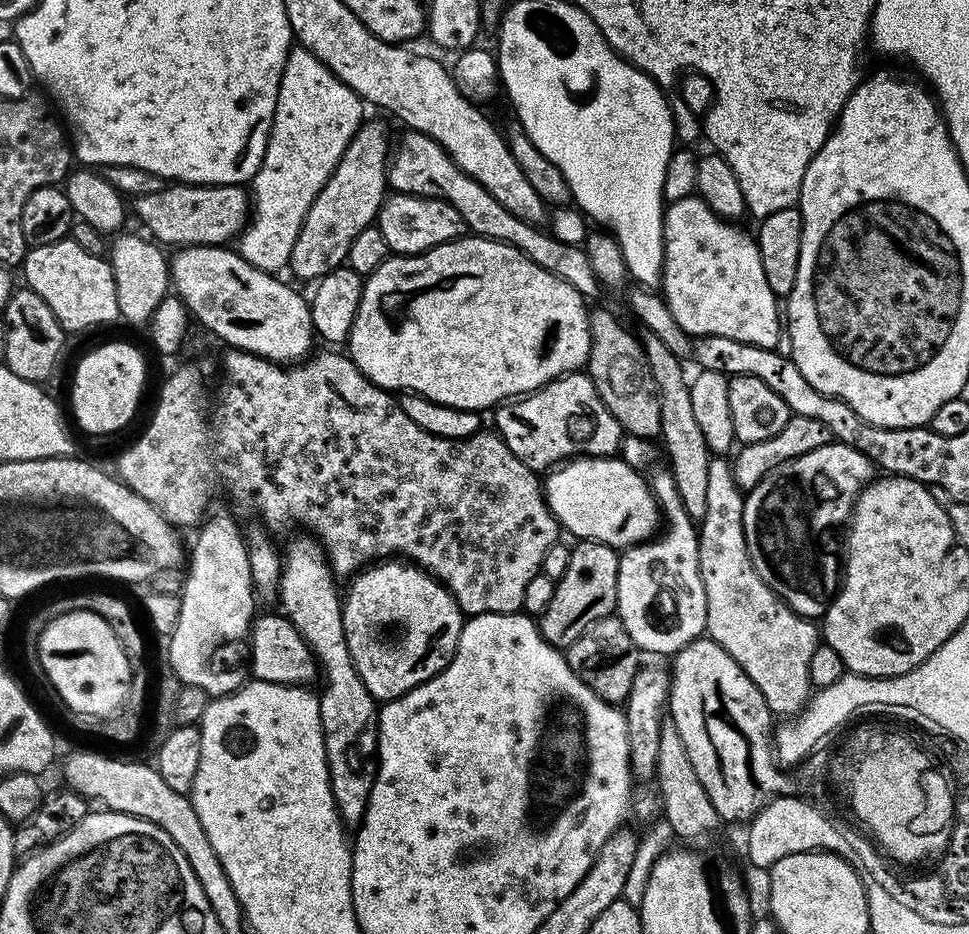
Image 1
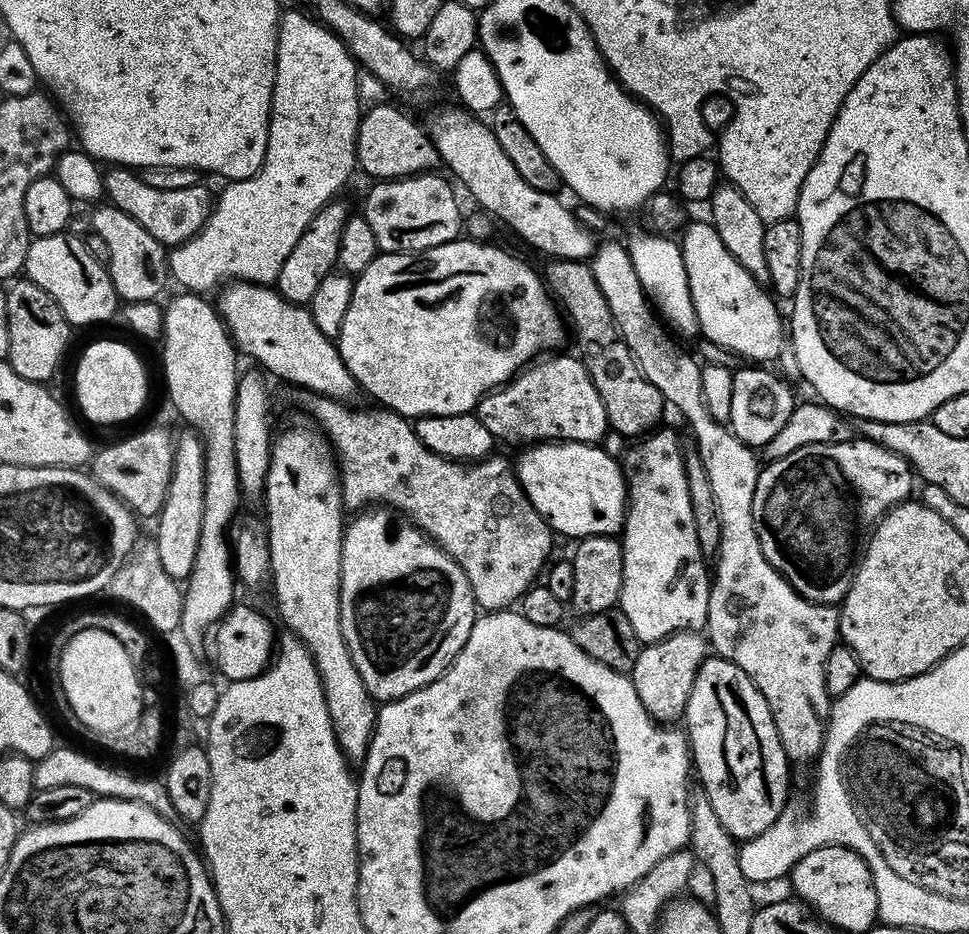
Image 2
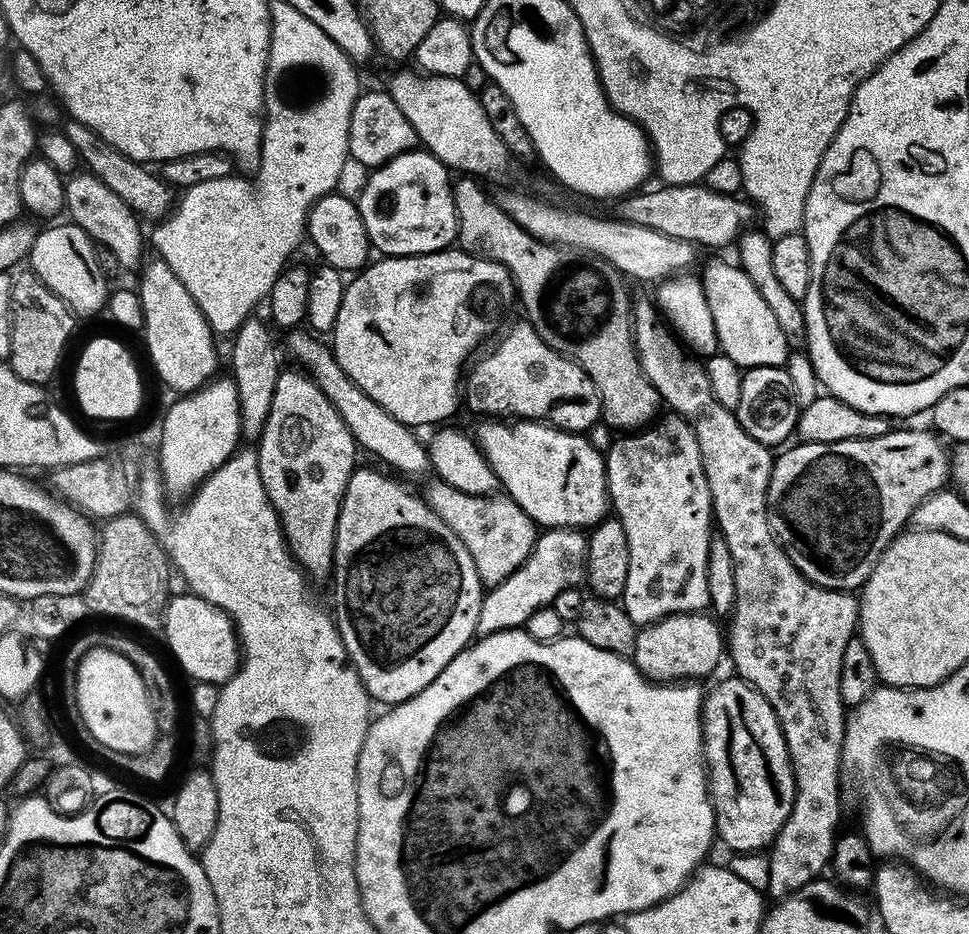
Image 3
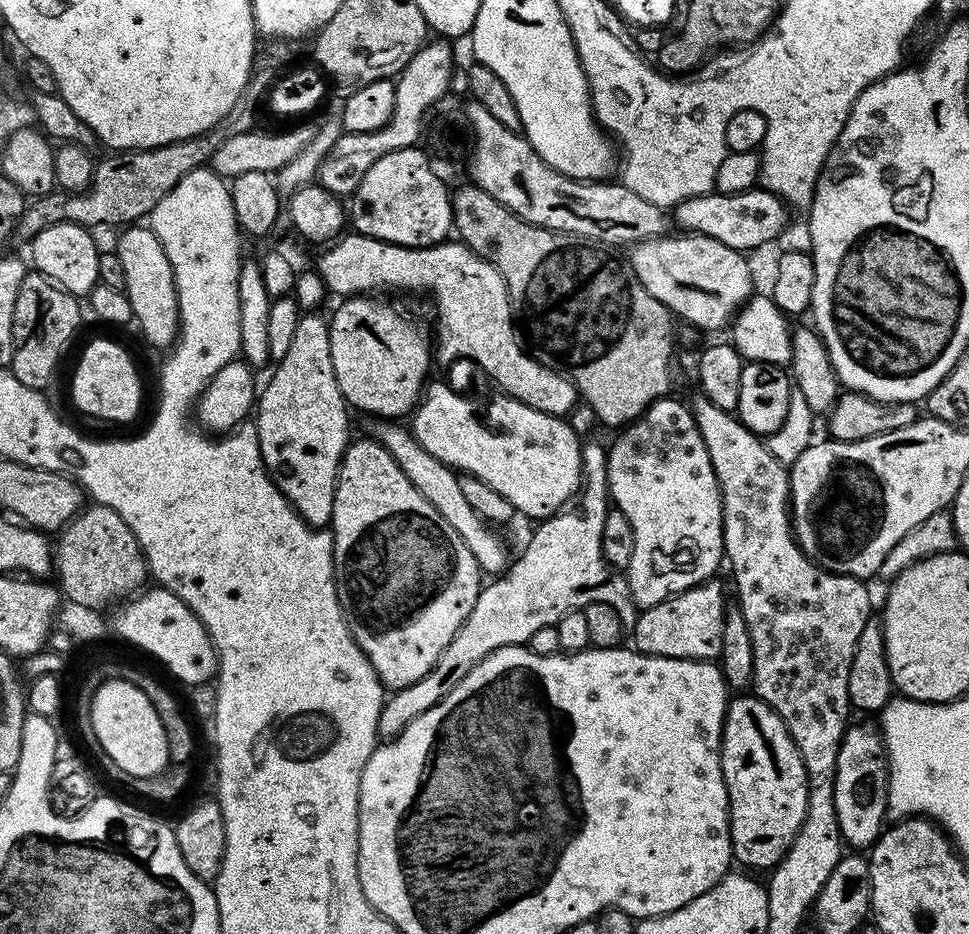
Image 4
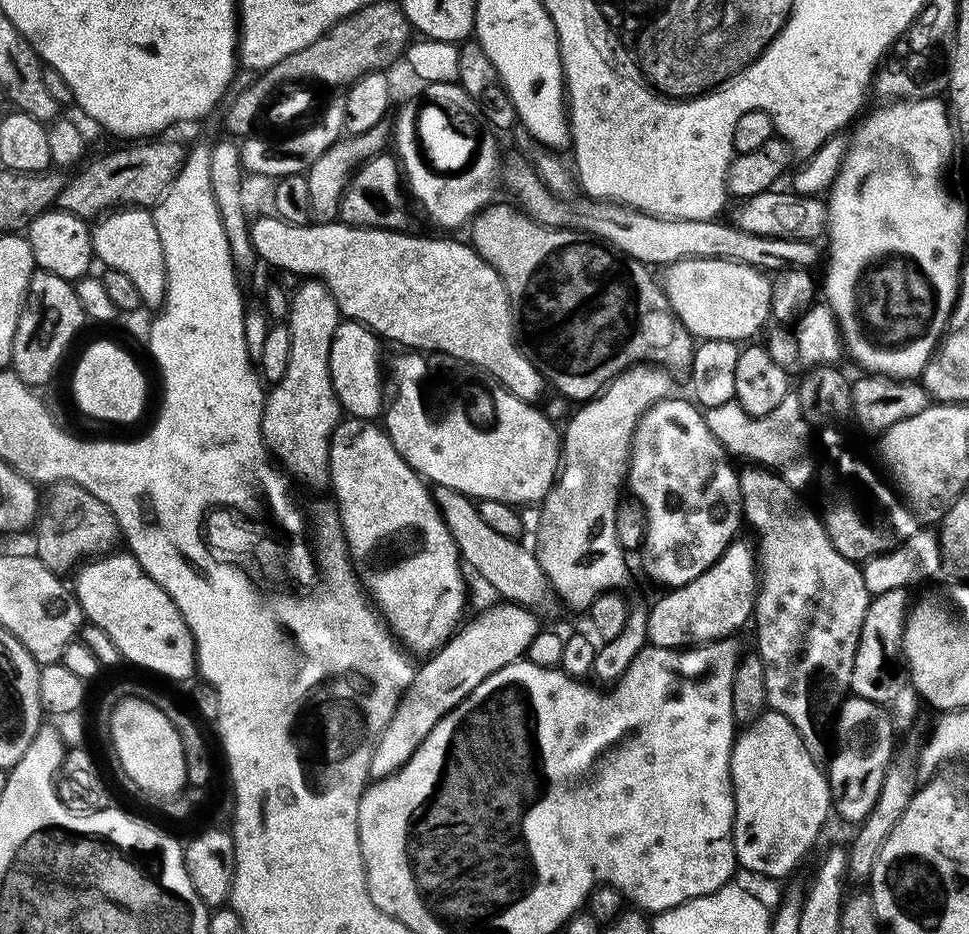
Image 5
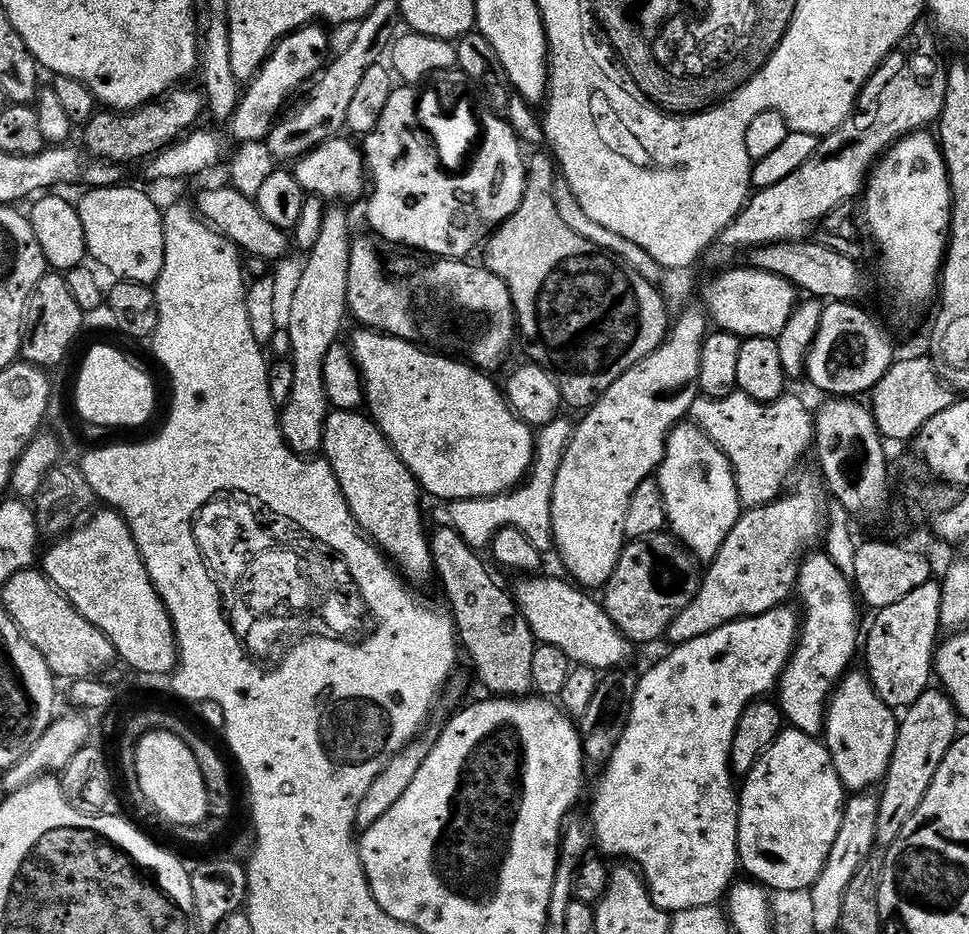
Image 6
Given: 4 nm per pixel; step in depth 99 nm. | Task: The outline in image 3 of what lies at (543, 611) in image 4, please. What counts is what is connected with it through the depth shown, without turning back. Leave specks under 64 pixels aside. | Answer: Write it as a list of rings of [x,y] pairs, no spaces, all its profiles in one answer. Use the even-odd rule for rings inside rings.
[[[549,528],[541,531],[526,562],[522,562],[522,566],[514,570],[510,578],[491,585],[485,591],[482,610],[478,614],[477,633],[488,636],[491,632],[524,626],[535,611],[549,607],[554,598],[562,594],[562,590],[575,588],[585,579],[584,563],[587,557],[588,537],[583,531],[574,528]]]

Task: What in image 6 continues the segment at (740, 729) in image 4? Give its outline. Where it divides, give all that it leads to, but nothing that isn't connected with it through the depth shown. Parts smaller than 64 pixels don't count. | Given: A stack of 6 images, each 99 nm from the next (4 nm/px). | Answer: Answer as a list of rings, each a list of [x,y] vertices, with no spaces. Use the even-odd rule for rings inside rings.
[[[791,726],[781,727],[780,732],[763,754],[754,762],[749,772],[743,773],[738,784],[738,834],[736,835],[736,858],[741,869],[749,872],[751,879],[765,889],[809,889],[818,878],[818,870],[830,854],[830,845],[838,834],[838,822],[842,818],[846,789],[834,770],[827,747],[817,737],[807,736],[802,730]]]

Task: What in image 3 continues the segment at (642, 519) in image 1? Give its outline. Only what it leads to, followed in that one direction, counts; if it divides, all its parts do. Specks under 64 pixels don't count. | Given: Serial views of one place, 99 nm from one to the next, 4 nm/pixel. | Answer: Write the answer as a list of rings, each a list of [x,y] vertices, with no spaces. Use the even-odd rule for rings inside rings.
[[[484,418],[474,431],[474,439],[484,457],[494,470],[499,487],[511,496],[537,526],[549,528],[574,528],[577,530],[595,526],[605,519],[609,511],[608,474],[604,470],[605,457],[583,435],[564,432],[560,428],[534,420],[501,422],[496,418]]]

